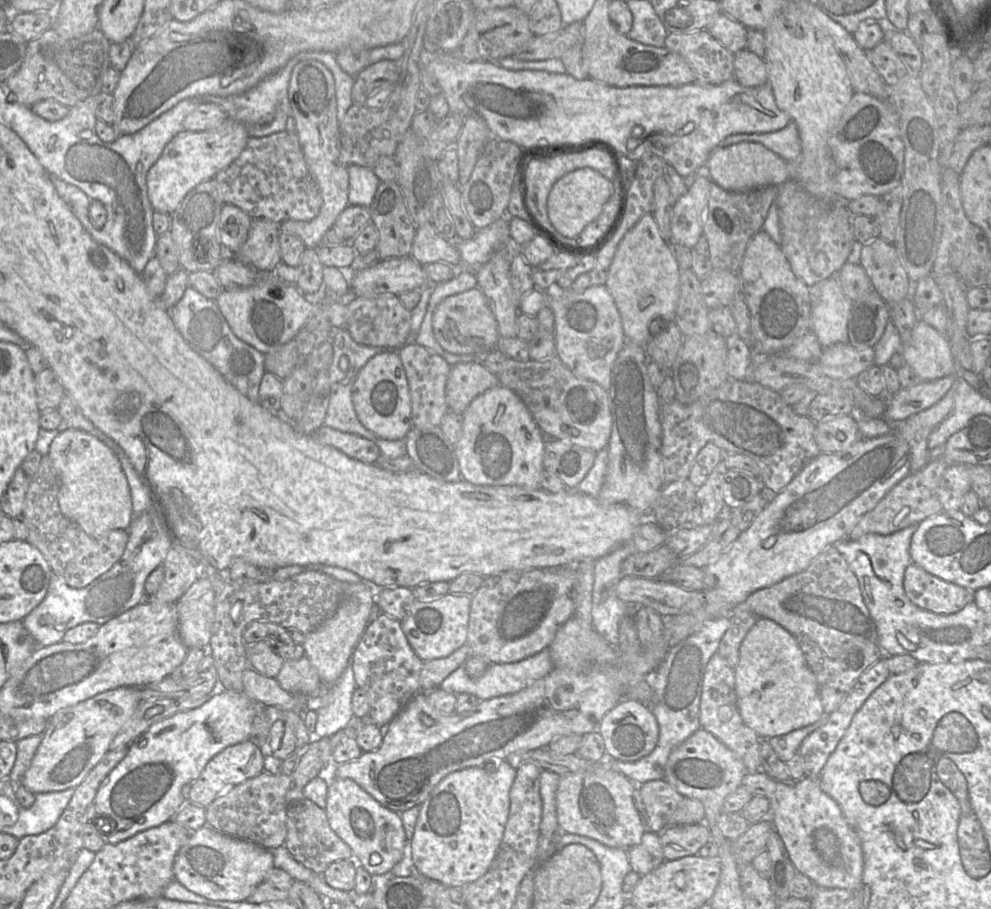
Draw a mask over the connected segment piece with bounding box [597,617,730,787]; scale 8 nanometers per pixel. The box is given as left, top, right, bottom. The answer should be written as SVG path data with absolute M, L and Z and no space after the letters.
M724 617L706 620L699 630L670 648L664 661L651 677L655 701L650 708L659 726L659 738L654 750L633 762L614 759L606 752L603 759L597 762L610 764L637 787L650 780L664 779L665 767L671 752L701 727L700 699L706 665L717 652L720 640L729 626L730 620Z

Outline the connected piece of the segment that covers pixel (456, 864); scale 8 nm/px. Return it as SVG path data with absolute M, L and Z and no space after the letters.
M490 760L482 767L470 767L448 774L421 804L413 838L408 846L408 863L419 874L446 886L461 888L482 877L501 844L510 810L510 789L516 777L507 760Z

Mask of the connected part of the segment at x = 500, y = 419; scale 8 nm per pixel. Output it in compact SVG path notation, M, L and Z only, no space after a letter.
M501 384L490 388L476 396L462 416L462 433L455 444L461 479L480 486L541 488L542 431L515 392Z

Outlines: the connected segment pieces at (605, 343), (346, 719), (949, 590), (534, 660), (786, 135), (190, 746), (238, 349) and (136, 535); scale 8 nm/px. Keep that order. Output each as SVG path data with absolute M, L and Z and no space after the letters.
M557 282L551 284L546 290L534 288L520 299L519 311L528 316L537 316L539 310L545 305L549 306L554 314L556 355L576 376L593 381L608 391L612 366L625 342L625 335L620 314L606 285L592 286L582 293L568 292L559 287Z
M352 658L338 680L328 686L322 686L322 693L312 698L312 706L317 712L314 736L330 738L346 728L355 718L352 710L352 696L357 688Z
M911 562L904 573L906 596L917 607L935 614L948 615L974 600L974 591L944 581Z
M546 647L537 654L524 658L513 663L489 663L485 673L476 679L472 679L465 671L464 665L453 671L440 684L440 688L444 691L454 693L468 693L476 696L480 701L514 694L520 690L530 686L534 681L545 677L554 668L549 648Z
M792 121L776 132L730 135L720 146L727 147L741 142L759 143L789 163L797 163L801 155L799 132L797 125Z
M224 690L200 707L177 712L151 725L128 746L126 756L109 773L94 799L97 815L106 815L116 822L116 829L108 835L106 842L117 844L172 820L187 802L187 787L198 779L206 764L228 746L252 739L254 716L254 702L250 698L244 693Z
M187 287L181 299L170 309L172 320L188 345L207 360L231 385L252 402L258 402L263 374L264 354L243 342L232 332L216 301Z
M155 505L148 510L135 515L127 529L128 541L121 558L112 568L94 580L84 588L72 588L63 577L52 570L49 587L42 602L36 606L21 621L25 629L34 639L37 647L49 646L62 641L65 632L84 622L95 622L102 625L107 621L119 616L128 609L136 606L145 599L144 583L147 576L158 566L162 566L166 554L171 545L169 532L155 509Z

